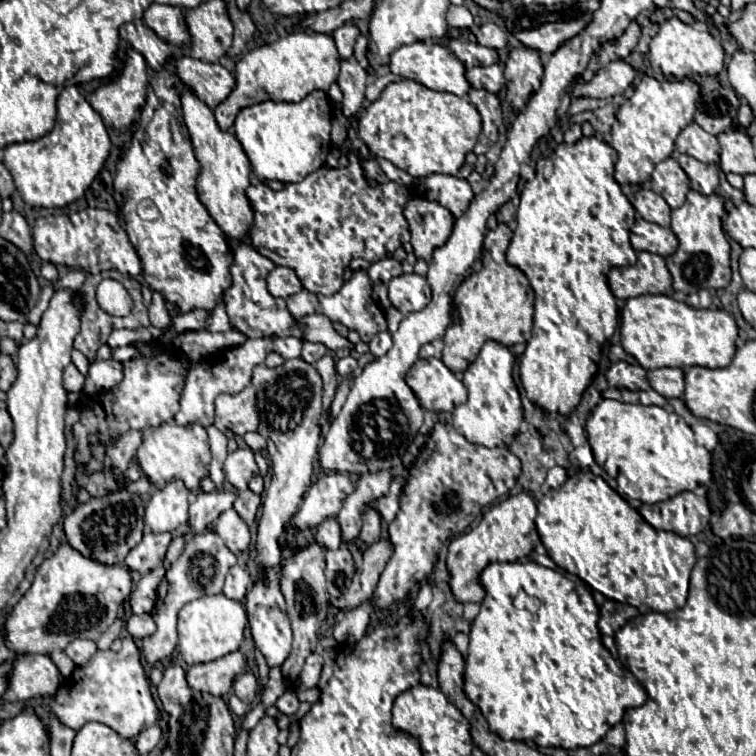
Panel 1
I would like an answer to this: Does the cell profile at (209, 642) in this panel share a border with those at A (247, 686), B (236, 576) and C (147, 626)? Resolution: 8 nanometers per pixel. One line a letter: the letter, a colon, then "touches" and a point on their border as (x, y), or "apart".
A: apart
B: touches (230, 598)
C: apart

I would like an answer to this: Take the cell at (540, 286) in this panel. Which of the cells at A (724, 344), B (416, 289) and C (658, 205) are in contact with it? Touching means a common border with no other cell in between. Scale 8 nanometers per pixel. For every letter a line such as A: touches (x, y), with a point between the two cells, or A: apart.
A: touches (618, 318)
B: apart
C: touches (634, 208)

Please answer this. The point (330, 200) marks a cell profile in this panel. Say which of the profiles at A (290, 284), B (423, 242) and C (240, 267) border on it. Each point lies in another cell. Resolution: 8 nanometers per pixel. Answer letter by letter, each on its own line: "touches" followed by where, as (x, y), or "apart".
A: touches (294, 271)
B: touches (405, 217)
C: touches (261, 254)

